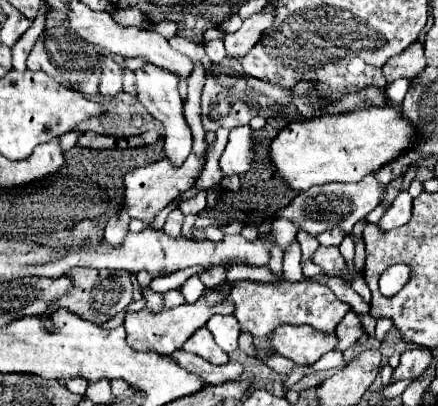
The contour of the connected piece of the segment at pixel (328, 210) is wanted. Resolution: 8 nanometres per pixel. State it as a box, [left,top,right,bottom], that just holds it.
[274,173,384,235]

